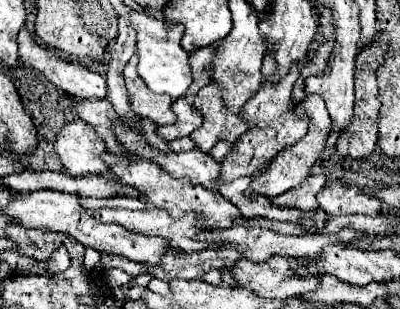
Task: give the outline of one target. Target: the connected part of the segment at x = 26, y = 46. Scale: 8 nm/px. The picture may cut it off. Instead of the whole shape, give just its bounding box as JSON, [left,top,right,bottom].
[20,27,106,99]

